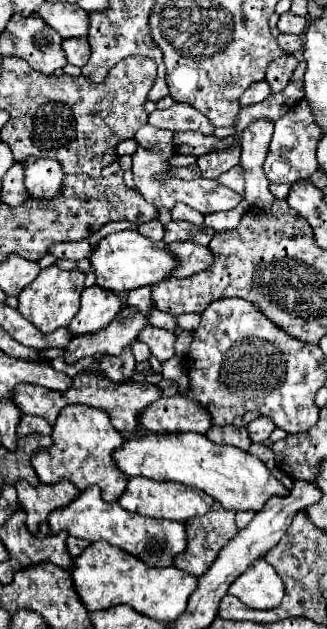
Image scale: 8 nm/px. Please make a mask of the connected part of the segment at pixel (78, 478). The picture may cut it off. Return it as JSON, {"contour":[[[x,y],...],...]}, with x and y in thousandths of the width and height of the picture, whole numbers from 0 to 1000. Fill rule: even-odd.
{"contour":[[[217,642],[199,645],[156,687],[162,706],[144,715],[113,715],[95,728],[95,741],[113,750],[119,763],[131,769],[162,769],[187,760],[205,760],[223,766],[242,779],[260,779],[278,769],[297,769],[309,776],[315,795],[358,798],[388,773],[388,757],[364,750],[339,728],[339,715],[364,712],[376,706],[376,693],[346,680],[327,655],[254,645],[254,642]]]}

